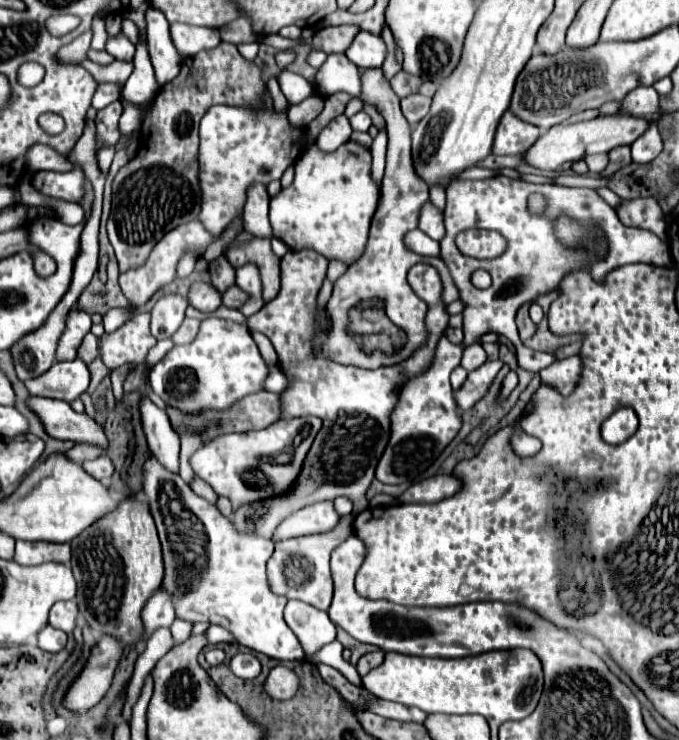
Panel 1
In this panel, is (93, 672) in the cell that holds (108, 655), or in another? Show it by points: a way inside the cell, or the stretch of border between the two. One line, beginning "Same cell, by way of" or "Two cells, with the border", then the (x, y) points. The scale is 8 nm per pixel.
Same cell, by way of (96, 661)

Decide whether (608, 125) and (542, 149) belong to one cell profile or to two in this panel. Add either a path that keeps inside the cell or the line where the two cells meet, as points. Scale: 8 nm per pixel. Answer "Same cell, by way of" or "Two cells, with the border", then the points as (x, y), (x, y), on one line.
Same cell, by way of (570, 134)

